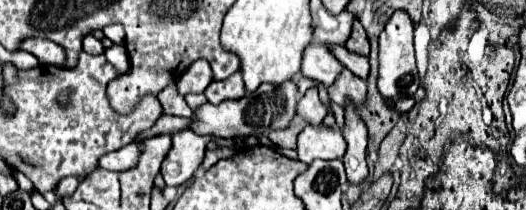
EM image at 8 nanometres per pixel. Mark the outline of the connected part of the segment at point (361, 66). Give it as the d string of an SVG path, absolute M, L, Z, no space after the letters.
M328 46L328 50L336 56L336 60L346 66L354 76L366 80L368 78L368 58L354 54L350 50L346 50L346 46Z

